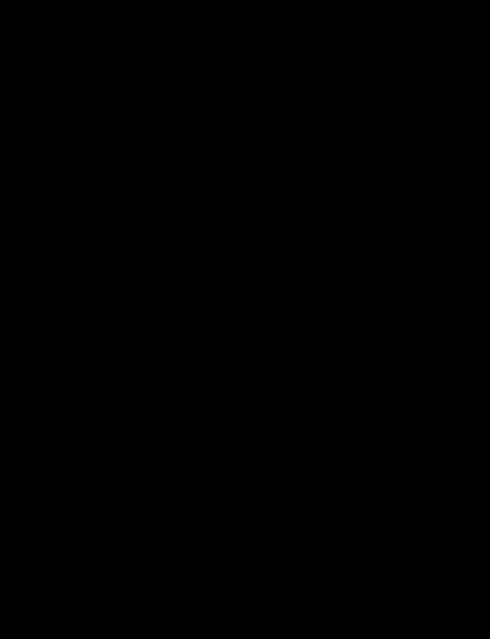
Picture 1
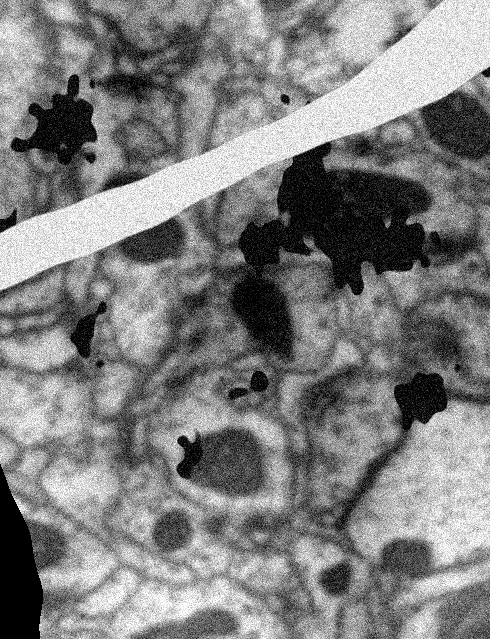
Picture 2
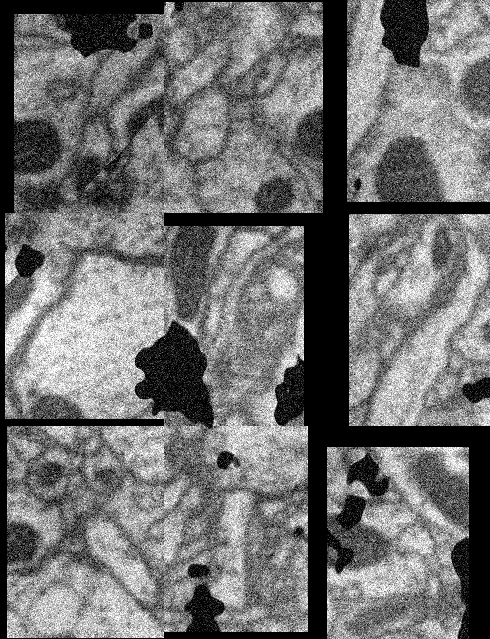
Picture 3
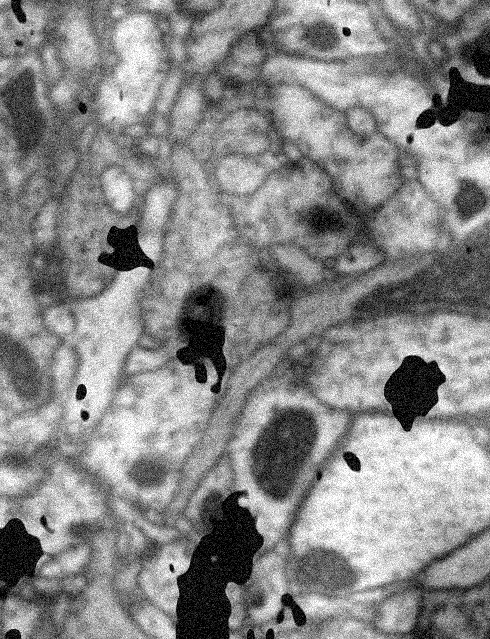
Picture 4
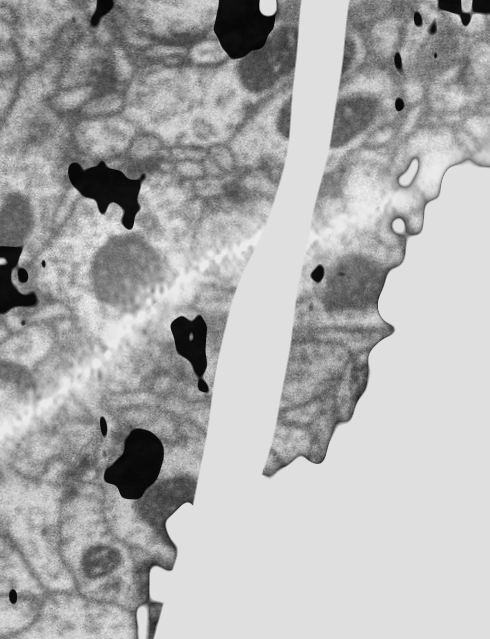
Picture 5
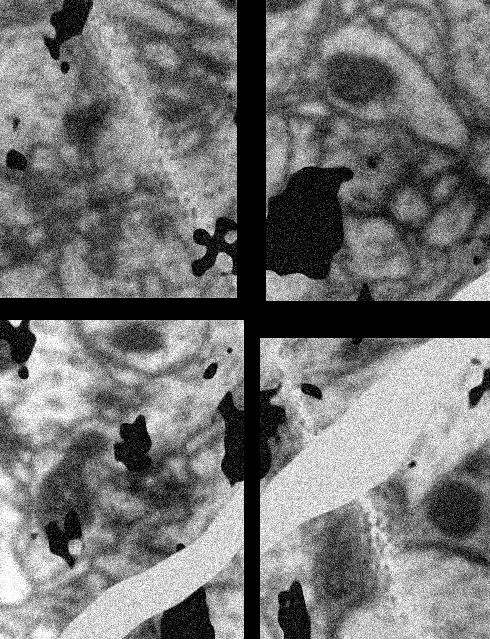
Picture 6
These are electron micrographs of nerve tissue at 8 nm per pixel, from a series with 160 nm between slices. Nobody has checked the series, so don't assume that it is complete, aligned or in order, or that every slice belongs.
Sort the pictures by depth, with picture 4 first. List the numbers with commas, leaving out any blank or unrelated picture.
4, 3, 2, 5, 6

